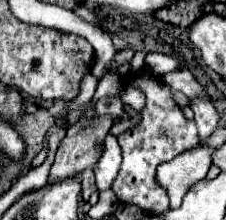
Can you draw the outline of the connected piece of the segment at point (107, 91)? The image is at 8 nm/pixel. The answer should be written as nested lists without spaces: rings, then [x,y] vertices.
[[[109,71],[103,78],[101,78],[101,81],[98,83],[96,92],[91,99],[92,103],[96,104],[96,101],[98,101],[98,99],[103,96],[119,96],[120,90],[121,81],[119,76],[116,73]]]

